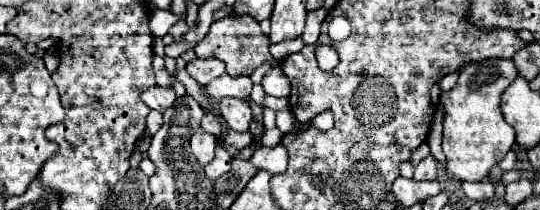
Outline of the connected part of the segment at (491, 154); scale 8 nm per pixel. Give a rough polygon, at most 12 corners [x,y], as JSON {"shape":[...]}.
{"shape":[[513,60],[469,64],[445,106],[447,172],[479,182],[515,144]]}

